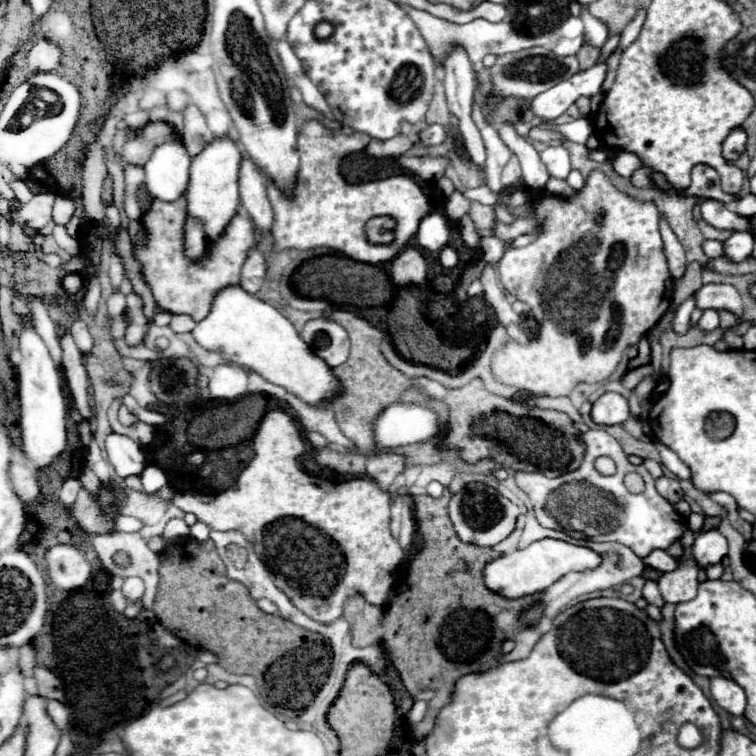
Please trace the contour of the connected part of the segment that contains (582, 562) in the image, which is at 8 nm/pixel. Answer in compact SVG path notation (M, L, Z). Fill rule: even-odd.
M537 540L531 546L511 552L511 554L503 554L491 562L485 564L483 568L483 578L485 578L485 586L491 592L497 592L505 598L521 598L527 594L535 594L541 592L545 588L549 588L555 580L559 580L561 576L565 576L567 572L581 572L581 570L589 570L599 566L601 558L585 548L585 546L575 546L563 540Z

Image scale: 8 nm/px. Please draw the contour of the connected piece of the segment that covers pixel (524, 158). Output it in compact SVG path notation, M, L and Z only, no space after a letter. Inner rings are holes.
M503 122L499 126L499 136L509 146L509 150L521 158L521 170L527 188L545 190L545 182L549 180L549 174L543 162L539 160L539 152L525 138L519 138L513 124L509 122Z

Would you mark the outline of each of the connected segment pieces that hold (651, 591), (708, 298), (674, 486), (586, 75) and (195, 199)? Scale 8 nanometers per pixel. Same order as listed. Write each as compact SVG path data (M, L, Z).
M647 580L647 582L645 582L645 586L643 586L643 598L645 598L649 604L655 604L657 608L663 606L663 598L661 598L661 594L659 594L659 590L657 590L657 582L653 582L653 580Z
M705 284L695 292L695 306L699 310L729 310L737 318L743 316L741 294L729 284Z
M661 476L655 480L655 488L657 492L671 504L677 504L683 500L683 490L679 486L679 480L677 478L667 478L667 476Z
M595 64L585 72L577 72L575 76L555 84L547 92L541 92L531 100L533 114L553 120L561 116L579 96L593 96L601 92L601 84L605 80L605 64Z
M231 138L211 140L197 156L191 158L191 180L187 184L187 224L185 224L185 252L197 260L205 256L207 246L221 238L225 226L231 222L241 206L239 200L239 168L241 150Z

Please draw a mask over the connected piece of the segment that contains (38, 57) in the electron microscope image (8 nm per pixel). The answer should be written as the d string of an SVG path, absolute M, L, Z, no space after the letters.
M35 40L31 46L29 46L29 52L27 52L27 66L29 70L37 72L37 70L43 70L43 72L49 72L49 70L57 70L59 68L59 60L61 60L61 50L49 42L49 40Z

